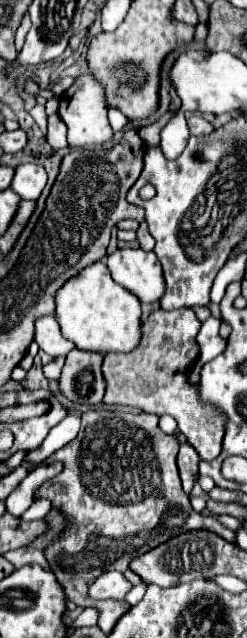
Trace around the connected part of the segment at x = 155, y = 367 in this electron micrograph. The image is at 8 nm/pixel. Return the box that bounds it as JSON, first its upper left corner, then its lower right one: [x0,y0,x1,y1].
[103,307,225,461]

